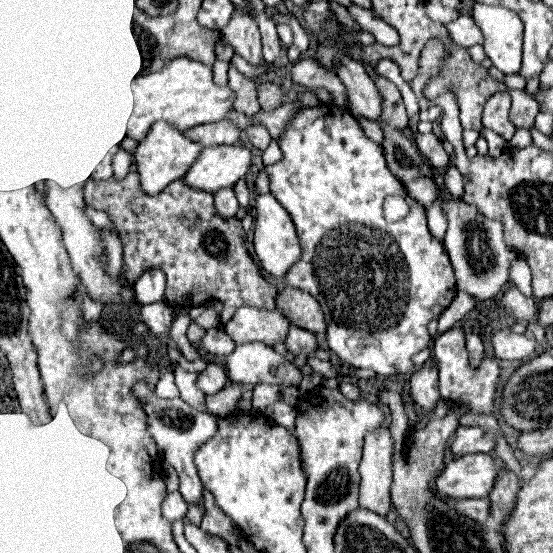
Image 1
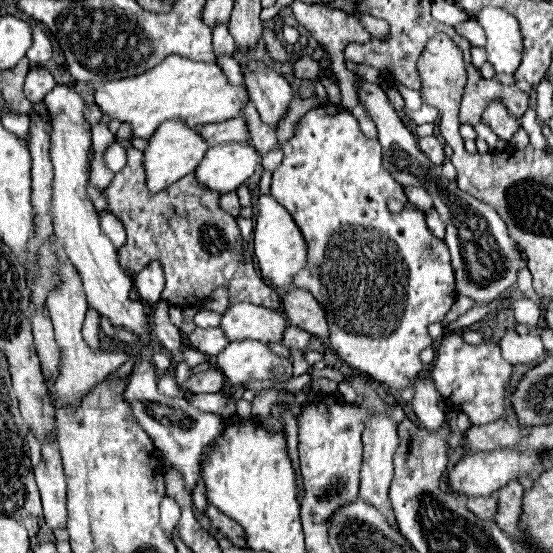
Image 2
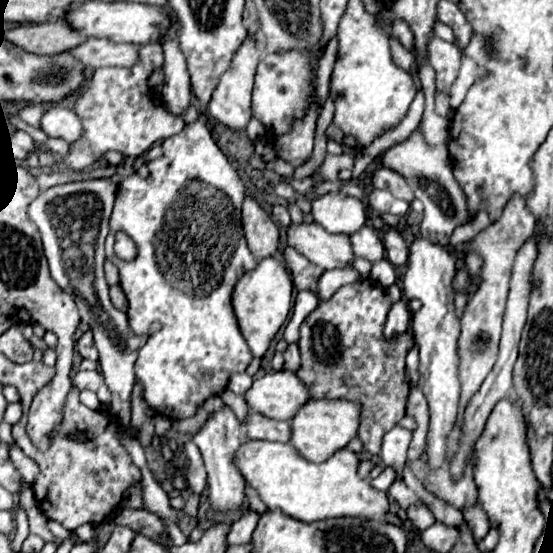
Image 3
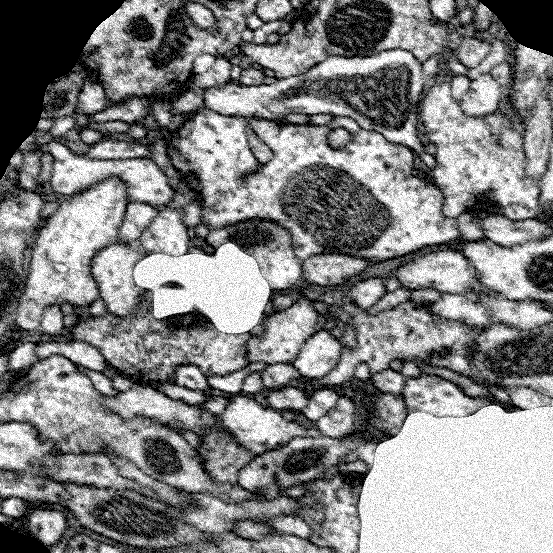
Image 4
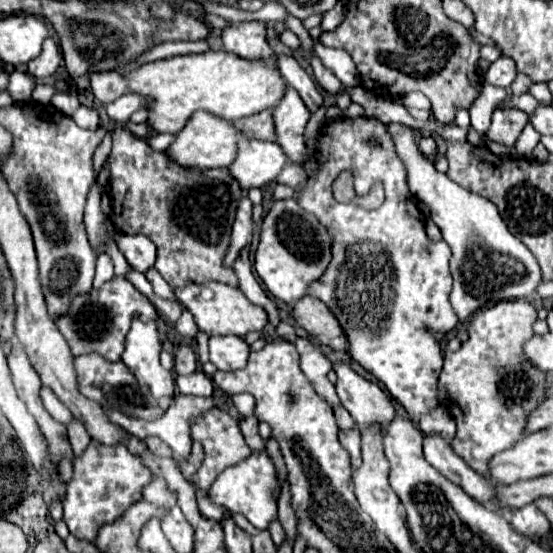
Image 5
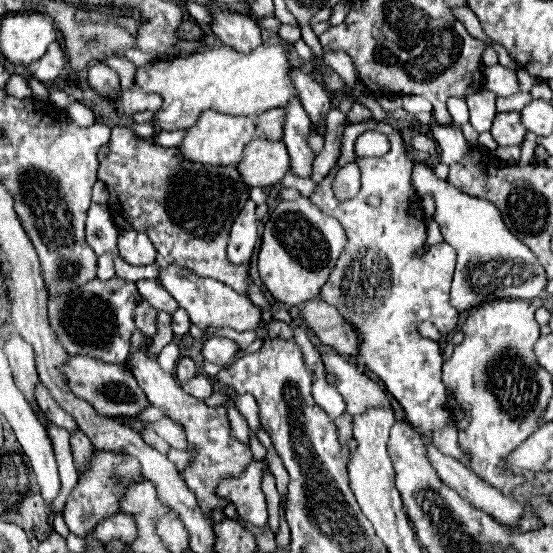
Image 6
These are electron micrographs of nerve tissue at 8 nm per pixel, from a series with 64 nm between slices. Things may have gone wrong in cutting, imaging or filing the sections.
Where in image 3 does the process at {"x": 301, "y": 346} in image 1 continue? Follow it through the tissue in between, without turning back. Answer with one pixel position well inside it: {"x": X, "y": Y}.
{"x": 280, "y": 211}

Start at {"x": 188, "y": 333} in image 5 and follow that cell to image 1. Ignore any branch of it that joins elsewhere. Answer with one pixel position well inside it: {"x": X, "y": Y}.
{"x": 216, "y": 341}

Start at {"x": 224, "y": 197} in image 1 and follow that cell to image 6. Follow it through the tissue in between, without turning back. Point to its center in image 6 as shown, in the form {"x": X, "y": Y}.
{"x": 244, "y": 236}

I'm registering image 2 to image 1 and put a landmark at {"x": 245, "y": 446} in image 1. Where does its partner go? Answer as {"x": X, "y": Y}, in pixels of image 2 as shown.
{"x": 245, "y": 446}

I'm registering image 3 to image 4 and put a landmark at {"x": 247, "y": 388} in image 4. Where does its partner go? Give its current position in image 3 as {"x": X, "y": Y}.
{"x": 392, "y": 279}

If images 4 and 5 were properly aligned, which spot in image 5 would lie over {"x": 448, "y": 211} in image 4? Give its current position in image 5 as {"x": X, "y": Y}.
{"x": 425, "y": 385}

